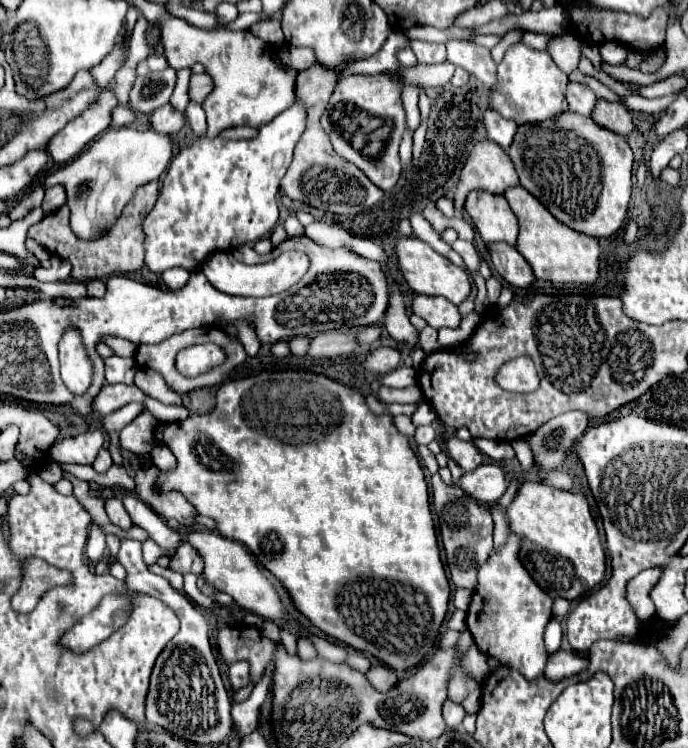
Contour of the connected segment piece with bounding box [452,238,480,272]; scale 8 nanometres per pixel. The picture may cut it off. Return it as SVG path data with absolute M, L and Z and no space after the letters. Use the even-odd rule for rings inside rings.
M458 238L458 240L452 244L452 248L464 258L464 264L466 264L466 268L468 268L470 272L478 272L478 270L480 270L480 254L478 254L478 250L474 248L472 242Z

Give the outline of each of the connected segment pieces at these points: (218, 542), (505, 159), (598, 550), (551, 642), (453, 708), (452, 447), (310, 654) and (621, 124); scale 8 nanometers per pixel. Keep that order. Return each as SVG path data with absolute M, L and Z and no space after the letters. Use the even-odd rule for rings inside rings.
M202 528L188 530L186 542L190 542L190 546L200 554L200 558L204 562L204 578L212 588L216 588L218 592L230 594L240 608L244 608L248 612L254 612L262 618L270 618L270 620L286 618L284 608L280 604L280 598L274 592L274 586L258 570L250 552L242 544L238 544L234 540L228 540L228 538L220 536L218 532L210 532L210 530L202 530Z
M492 140L476 142L462 168L460 182L454 192L456 214L464 216L464 198L470 190L488 190L494 194L502 194L508 186L516 184L518 174L504 148Z
M524 480L506 508L506 516L512 534L522 542L518 554L522 566L550 598L576 600L604 580L606 554L590 506L580 492L566 492L536 480Z
M552 618L552 622L550 622L550 638L548 638L548 652L560 650L560 644L562 644L562 628L560 628L560 622L556 618Z
M450 700L444 702L444 720L446 720L446 726L448 726L448 728L456 730L456 728L462 724L464 716L466 716L466 710L464 710L462 706L456 706L456 704L450 702Z
M456 436L452 438L446 438L444 440L444 448L446 448L446 454L466 472L466 470L474 470L476 466L482 464L482 454L480 450L472 444L472 442L464 442Z
M298 638L298 656L300 656L302 660L312 660L312 658L316 658L318 654L316 654L312 642L308 642L308 640L304 640L304 638Z
M598 98L596 106L592 110L592 118L596 120L596 124L600 124L616 134L622 134L622 136L628 136L634 130L628 110L618 102L608 102L604 98Z

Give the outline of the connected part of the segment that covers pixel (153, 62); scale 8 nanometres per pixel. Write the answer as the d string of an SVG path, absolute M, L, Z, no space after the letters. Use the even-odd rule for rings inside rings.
M150 54L144 62L138 64L138 74L148 74L152 70L166 70L168 62L164 58L164 54Z

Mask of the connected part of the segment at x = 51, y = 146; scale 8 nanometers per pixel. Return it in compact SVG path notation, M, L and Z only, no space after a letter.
M106 90L92 108L84 110L84 114L68 122L68 126L64 126L54 138L50 138L44 150L54 160L54 164L70 162L84 150L84 146L92 138L104 132L110 126L110 108L114 108L116 104L118 102L114 92Z

